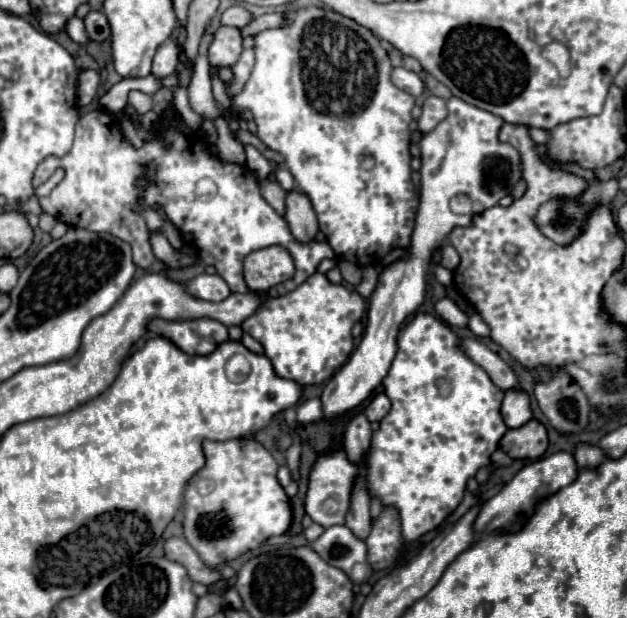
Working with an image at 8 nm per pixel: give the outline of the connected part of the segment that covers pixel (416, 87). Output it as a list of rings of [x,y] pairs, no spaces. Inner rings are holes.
[[[402,66],[392,68],[392,82],[394,82],[400,90],[404,90],[404,92],[408,92],[408,94],[412,94],[412,96],[420,96],[422,90],[424,90],[424,84],[422,84],[422,80],[418,78],[418,74],[414,74],[414,72],[410,72],[410,70],[402,68]]]

